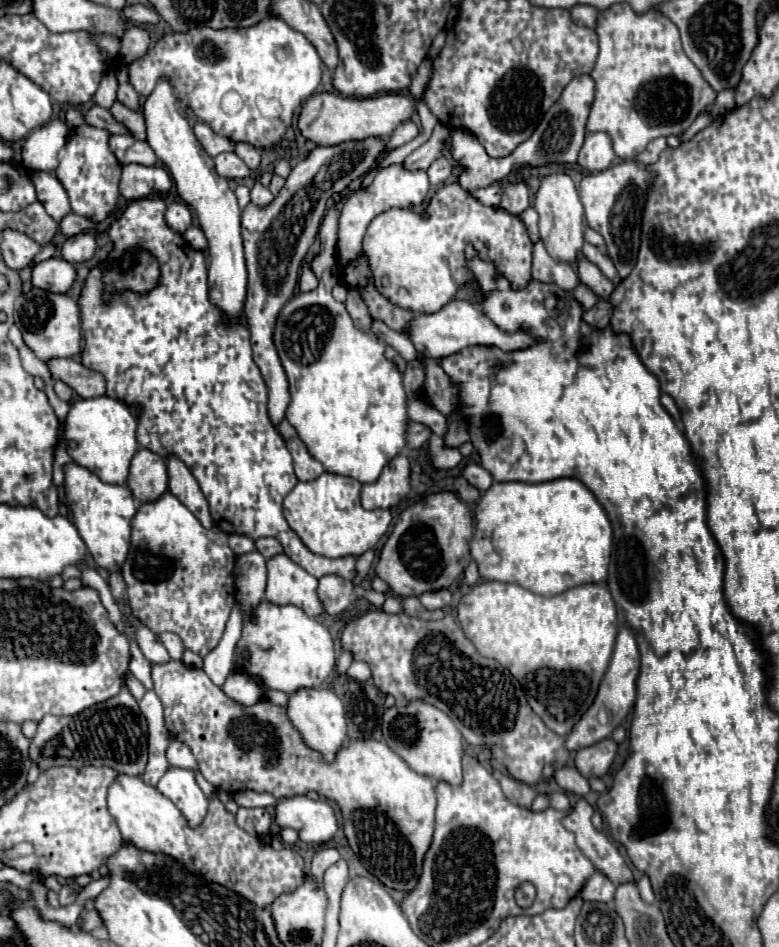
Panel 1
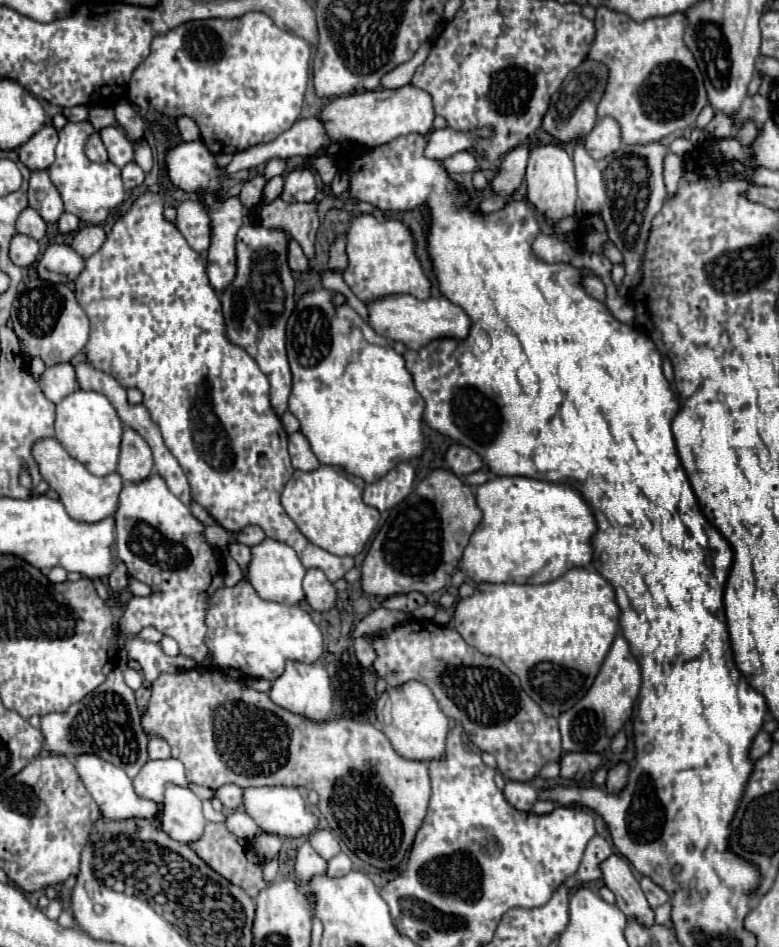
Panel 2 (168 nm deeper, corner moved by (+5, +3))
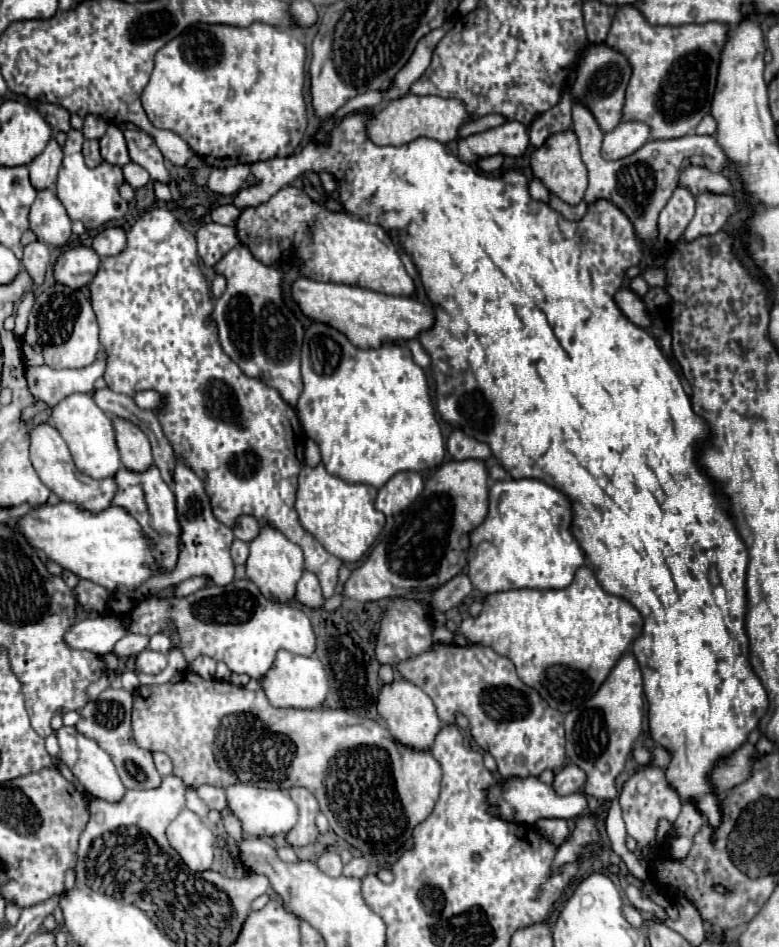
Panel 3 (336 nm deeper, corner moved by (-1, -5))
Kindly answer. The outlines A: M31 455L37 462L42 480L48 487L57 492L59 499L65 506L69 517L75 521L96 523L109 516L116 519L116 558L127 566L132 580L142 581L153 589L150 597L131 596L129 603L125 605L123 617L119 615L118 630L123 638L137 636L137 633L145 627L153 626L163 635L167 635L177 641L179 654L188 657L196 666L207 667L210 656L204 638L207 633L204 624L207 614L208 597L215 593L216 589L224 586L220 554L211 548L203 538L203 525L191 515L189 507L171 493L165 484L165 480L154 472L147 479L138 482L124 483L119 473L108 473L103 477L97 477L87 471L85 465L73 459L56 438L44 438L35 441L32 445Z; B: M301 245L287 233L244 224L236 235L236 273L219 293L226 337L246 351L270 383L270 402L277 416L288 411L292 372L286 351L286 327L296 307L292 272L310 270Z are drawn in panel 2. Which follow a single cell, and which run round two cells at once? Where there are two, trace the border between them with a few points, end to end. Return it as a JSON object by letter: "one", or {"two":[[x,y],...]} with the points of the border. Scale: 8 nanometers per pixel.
{"A":{"two":[[124,483],[118,494],[114,516]]},"B":{"two":[[288,236],[286,242],[286,261],[292,271]]}}

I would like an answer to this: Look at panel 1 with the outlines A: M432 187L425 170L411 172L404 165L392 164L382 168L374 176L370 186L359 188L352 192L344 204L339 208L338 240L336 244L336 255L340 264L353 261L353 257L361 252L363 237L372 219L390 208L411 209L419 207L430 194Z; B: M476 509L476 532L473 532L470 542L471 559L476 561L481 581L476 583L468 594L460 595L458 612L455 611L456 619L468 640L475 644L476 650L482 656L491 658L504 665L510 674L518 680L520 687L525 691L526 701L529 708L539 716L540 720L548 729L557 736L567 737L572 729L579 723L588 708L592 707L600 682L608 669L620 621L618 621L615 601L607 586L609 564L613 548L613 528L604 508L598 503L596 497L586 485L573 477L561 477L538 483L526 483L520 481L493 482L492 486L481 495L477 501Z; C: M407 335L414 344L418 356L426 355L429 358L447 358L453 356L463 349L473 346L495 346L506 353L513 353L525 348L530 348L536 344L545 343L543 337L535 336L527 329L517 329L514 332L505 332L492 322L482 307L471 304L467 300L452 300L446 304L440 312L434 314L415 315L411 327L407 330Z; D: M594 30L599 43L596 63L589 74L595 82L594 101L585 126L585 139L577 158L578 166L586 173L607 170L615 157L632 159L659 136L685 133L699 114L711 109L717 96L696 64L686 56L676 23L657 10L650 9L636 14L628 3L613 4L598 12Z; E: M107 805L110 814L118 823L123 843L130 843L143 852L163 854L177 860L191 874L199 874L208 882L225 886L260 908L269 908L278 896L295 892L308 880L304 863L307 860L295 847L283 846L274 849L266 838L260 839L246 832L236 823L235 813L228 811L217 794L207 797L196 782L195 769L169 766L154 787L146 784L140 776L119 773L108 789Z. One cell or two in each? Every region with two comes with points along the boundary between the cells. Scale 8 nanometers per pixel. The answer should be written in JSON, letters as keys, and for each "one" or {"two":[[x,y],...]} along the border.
{"A":"one","B":{"two":[[482,580],[517,583],[540,595],[554,595],[586,582],[606,582]]},"C":"one","D":{"two":[[585,133],[603,131],[609,137],[615,156]]},"E":{"two":[[155,787],[177,807],[192,826],[198,824],[204,817],[209,797]]}}

